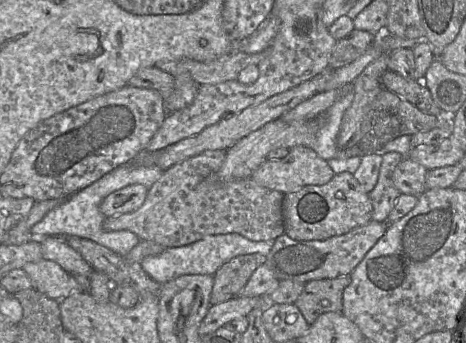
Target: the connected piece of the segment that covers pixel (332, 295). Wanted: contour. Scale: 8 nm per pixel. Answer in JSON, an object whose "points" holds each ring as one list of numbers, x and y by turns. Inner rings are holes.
{"points":[[350,275,308,281,294,304,312,325,323,313,342,311,343,291,350,283]]}

